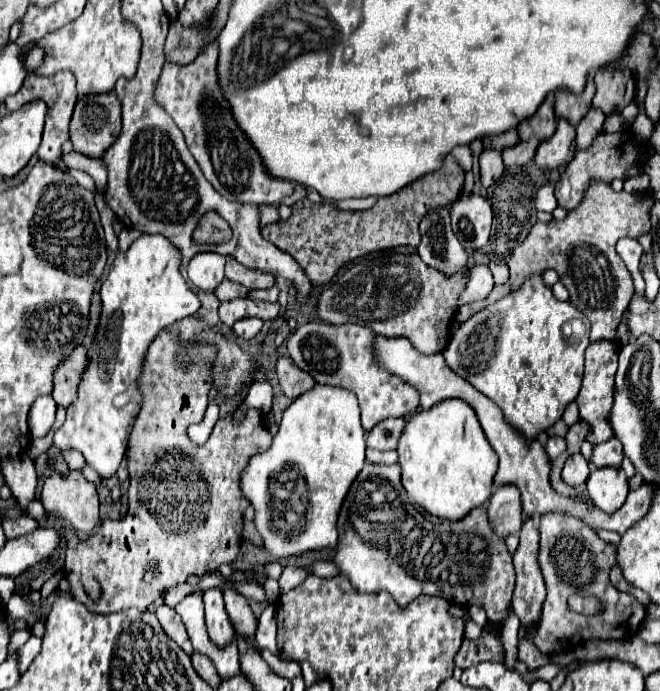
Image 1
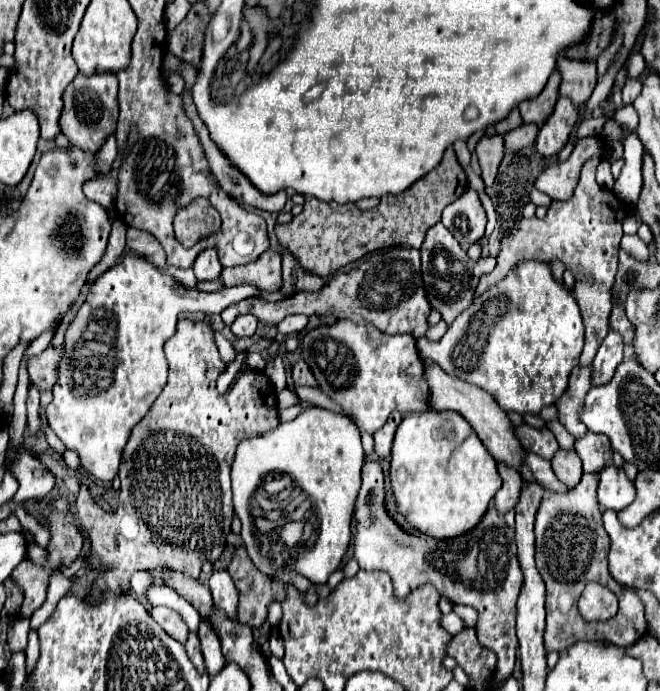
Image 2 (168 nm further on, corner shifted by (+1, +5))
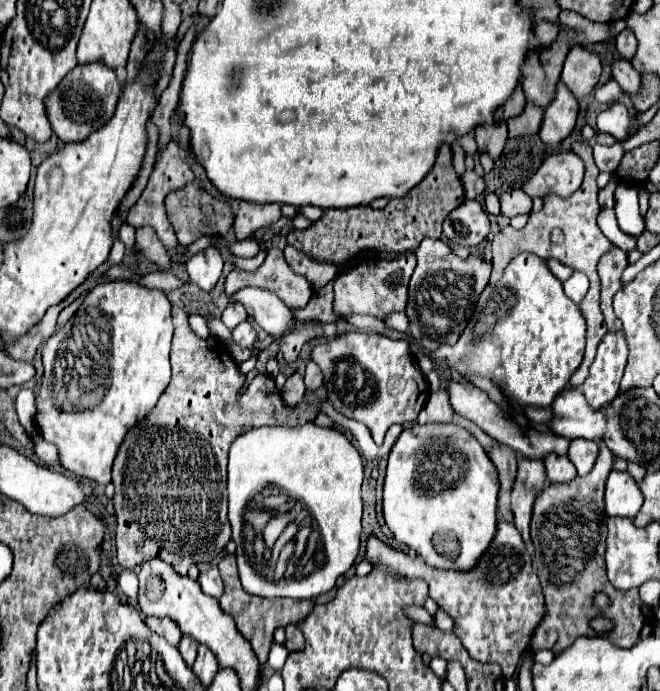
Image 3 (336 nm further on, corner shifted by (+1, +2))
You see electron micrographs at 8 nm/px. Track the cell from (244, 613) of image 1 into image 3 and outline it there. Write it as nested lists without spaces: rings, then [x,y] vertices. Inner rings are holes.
[[[210,568],[208,572],[202,572],[200,578],[198,578],[202,590],[212,596],[212,598],[220,598],[224,594],[224,584],[222,584],[222,578],[220,578],[220,572],[218,568]]]

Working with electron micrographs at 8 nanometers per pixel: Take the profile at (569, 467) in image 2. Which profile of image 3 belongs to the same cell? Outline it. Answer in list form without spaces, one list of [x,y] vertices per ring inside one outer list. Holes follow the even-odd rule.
[[[548,454],[544,458],[546,464],[546,474],[548,480],[554,484],[566,484],[572,482],[576,478],[576,468],[574,464],[568,460],[568,456],[558,456],[558,454]]]

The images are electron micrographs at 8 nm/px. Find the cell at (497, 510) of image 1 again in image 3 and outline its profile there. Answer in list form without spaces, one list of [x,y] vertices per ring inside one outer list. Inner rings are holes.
[[[496,446],[488,450],[488,456],[494,462],[500,476],[500,484],[502,484],[500,494],[510,494],[516,480],[516,452],[512,452],[512,448],[508,446]]]

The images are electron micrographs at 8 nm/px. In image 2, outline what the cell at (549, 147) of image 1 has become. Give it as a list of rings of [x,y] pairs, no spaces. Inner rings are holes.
[[[560,97],[554,113],[546,119],[542,125],[538,139],[536,139],[536,149],[544,157],[560,153],[560,149],[568,143],[568,137],[578,121],[578,109],[572,105],[572,101]]]

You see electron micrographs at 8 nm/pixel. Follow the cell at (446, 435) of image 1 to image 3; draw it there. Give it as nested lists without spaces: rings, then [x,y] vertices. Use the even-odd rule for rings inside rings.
[[[414,424],[404,428],[388,456],[384,478],[384,518],[394,538],[418,552],[436,568],[472,568],[484,554],[496,532],[498,472],[484,448],[460,426],[454,424]]]

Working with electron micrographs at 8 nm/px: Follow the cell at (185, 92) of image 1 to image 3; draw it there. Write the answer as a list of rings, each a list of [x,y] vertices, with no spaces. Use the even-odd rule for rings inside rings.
[[[242,200],[234,220],[234,232],[240,240],[244,240],[252,236],[258,228],[278,222],[280,216],[282,216],[280,204],[254,204],[254,202]]]

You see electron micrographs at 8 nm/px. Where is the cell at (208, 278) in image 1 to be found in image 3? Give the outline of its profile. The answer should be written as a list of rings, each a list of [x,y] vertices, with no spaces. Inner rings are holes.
[[[206,248],[202,252],[198,252],[196,256],[192,256],[186,262],[186,270],[190,276],[190,282],[200,286],[202,290],[212,290],[222,274],[222,258],[220,252],[216,248]]]

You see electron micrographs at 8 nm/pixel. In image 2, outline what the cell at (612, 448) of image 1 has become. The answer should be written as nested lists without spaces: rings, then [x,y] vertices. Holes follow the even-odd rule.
[[[586,433],[586,437],[578,437],[574,441],[574,451],[582,459],[584,473],[598,473],[604,467],[604,451],[610,447],[608,437],[598,433]]]

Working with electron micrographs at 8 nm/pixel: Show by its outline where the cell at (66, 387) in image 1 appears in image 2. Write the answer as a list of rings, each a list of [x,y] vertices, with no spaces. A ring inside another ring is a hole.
[[[48,347],[44,353],[36,355],[36,357],[28,357],[26,361],[26,369],[30,375],[30,381],[34,387],[42,389],[52,389],[56,383],[56,363],[60,359],[62,351]]]

